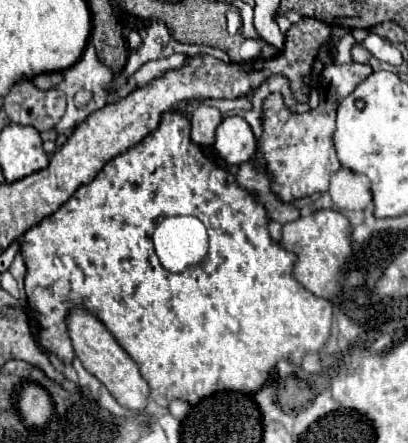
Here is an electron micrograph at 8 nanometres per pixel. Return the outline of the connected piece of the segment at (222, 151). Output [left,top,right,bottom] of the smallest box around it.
[214,116,256,166]

